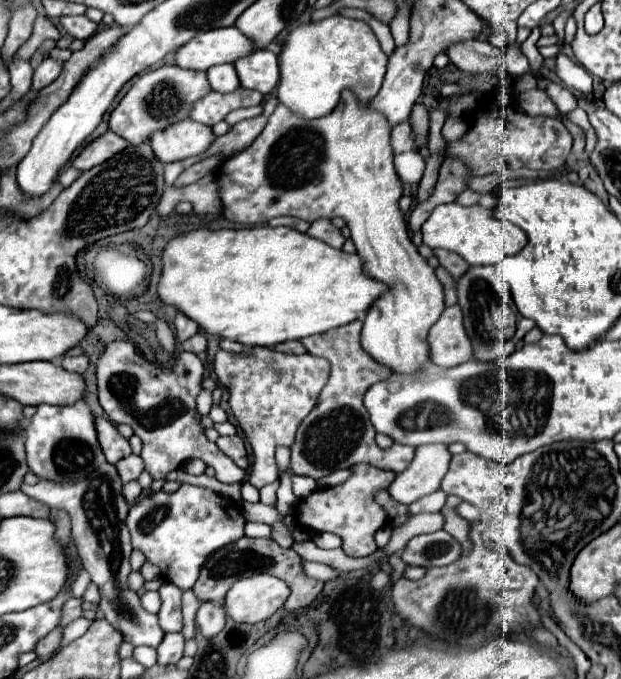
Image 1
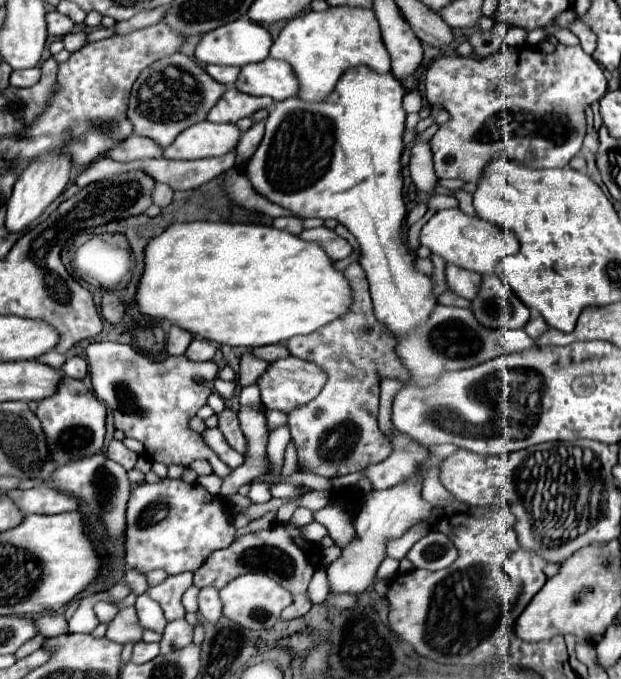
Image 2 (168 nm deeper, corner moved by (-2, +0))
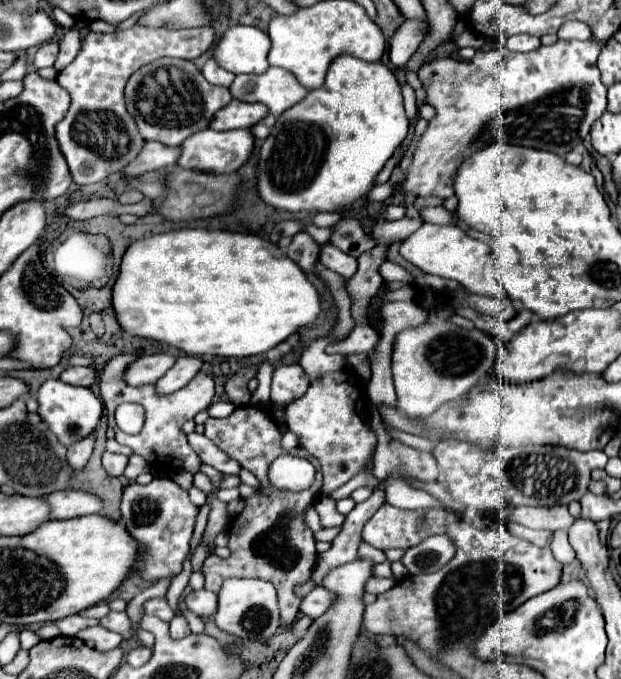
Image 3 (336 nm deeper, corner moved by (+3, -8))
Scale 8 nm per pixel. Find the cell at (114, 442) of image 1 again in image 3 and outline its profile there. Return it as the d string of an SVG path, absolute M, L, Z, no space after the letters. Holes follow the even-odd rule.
M104 453L102 455L102 463L104 463L104 469L112 475L112 477L120 477L128 465L128 457L124 455L116 455L116 453Z

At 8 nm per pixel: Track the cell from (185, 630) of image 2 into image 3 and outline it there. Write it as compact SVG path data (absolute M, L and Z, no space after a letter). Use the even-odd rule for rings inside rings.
M176 615L172 621L170 621L170 637L172 639L182 639L190 635L190 627L188 627L188 621L182 617L182 615Z

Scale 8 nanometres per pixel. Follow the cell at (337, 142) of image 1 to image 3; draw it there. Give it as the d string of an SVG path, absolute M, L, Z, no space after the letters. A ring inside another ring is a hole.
M340 55L330 65L324 85L310 91L298 105L276 119L258 155L258 195L278 211L348 215L352 205L368 197L378 173L404 141L408 127L410 121L404 115L402 89L392 71L384 63L366 63L352 55Z

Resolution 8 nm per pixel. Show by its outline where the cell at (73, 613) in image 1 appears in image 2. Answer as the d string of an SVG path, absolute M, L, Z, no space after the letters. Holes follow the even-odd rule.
M61 613L41 615L35 619L35 627L37 627L37 635L41 637L57 637L67 631L67 621Z

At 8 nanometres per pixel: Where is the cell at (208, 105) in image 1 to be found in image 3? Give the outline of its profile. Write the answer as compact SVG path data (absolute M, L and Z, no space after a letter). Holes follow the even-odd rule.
M232 99L226 107L214 113L210 129L214 131L228 131L232 129L251 128L266 117L268 109L262 103L244 103Z

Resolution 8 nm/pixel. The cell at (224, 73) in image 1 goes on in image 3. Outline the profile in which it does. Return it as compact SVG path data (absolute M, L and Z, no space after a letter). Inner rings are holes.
M208 59L206 61L206 65L202 67L202 75L206 77L208 83L222 85L222 87L228 87L234 81L234 73L228 73L226 69L218 67L218 63L214 59Z

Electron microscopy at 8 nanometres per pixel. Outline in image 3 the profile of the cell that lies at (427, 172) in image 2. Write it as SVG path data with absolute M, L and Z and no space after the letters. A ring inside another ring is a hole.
M424 207L424 209L420 209L420 217L422 217L426 223L438 223L438 225L454 223L452 215L450 215L444 207Z

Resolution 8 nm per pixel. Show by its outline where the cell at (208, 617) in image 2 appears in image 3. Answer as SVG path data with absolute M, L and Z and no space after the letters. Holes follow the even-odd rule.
M200 589L200 591L190 591L184 597L184 603L198 617L212 617L216 613L216 609L218 609L218 601L216 599L218 599L216 593Z

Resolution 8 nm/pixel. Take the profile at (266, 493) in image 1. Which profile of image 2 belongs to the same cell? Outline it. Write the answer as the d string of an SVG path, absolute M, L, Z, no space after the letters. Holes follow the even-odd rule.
M289 441L285 447L285 465L283 465L283 475L291 475L297 469L297 451L295 451L295 443Z

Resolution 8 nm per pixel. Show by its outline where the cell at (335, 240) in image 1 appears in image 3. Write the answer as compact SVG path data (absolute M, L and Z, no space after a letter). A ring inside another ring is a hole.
M324 243L320 245L320 263L326 269L332 269L336 273L340 273L342 277L352 277L358 269L358 263L354 257L342 253L338 247L334 247L332 243Z

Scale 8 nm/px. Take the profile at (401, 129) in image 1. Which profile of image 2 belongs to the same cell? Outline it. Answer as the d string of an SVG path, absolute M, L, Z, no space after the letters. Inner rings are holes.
M415 85L413 87L413 91L409 91L409 95L405 95L405 99L403 99L403 107L405 107L405 111L407 113L419 113L419 109L421 109L421 89Z

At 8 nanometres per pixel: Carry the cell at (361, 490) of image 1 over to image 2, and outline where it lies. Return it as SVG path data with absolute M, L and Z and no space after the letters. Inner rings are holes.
M349 491L349 493L339 495L333 503L323 507L321 511L315 511L315 521L319 521L321 525L327 527L329 535L335 539L335 543L339 547L349 545L351 539L355 537L353 501L355 501L355 495Z

